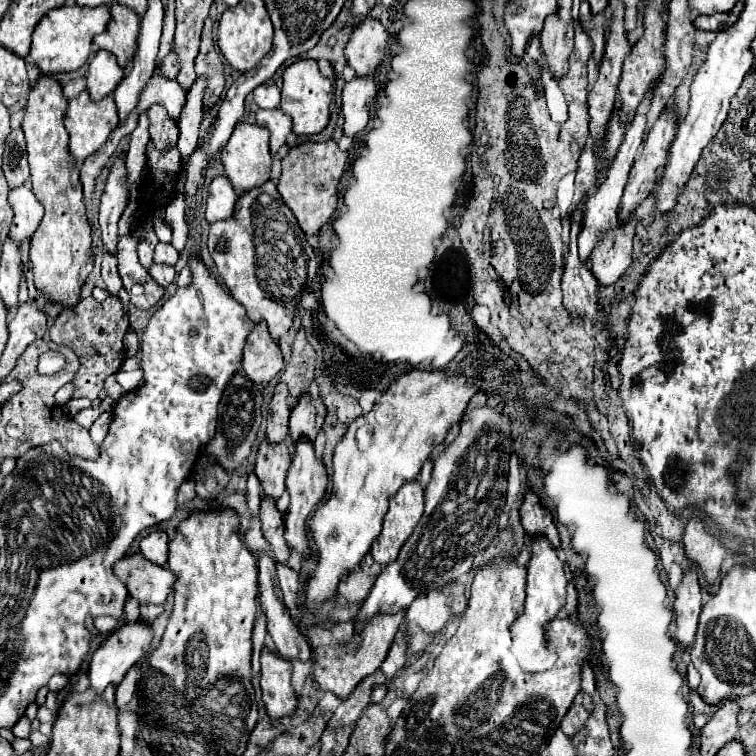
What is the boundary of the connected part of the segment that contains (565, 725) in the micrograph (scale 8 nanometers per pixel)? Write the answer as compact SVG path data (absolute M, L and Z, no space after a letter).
M577 699L577 701L571 705L571 709L567 711L567 715L563 717L563 721L561 721L561 731L567 733L569 737L573 737L577 731L581 731L581 729L585 727L589 715L591 715L591 713L585 711L585 707L581 705L581 701Z

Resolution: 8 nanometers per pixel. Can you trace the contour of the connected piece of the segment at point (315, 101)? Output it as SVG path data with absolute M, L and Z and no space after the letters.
M299 59L283 71L281 91L273 83L263 83L263 85L255 87L253 99L261 109L275 109L281 101L281 109L287 115L291 115L291 119L293 119L293 133L313 135L313 133L319 133L329 123L331 101L333 101L333 83L325 75L321 75L315 59Z

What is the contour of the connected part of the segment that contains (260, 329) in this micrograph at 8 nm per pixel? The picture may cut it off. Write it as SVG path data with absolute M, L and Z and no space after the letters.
M261 321L247 337L243 349L243 373L255 385L267 385L283 369L279 345L271 339L267 323Z

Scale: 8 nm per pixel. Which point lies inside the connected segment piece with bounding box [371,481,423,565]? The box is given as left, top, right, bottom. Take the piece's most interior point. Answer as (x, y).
(406, 508)

